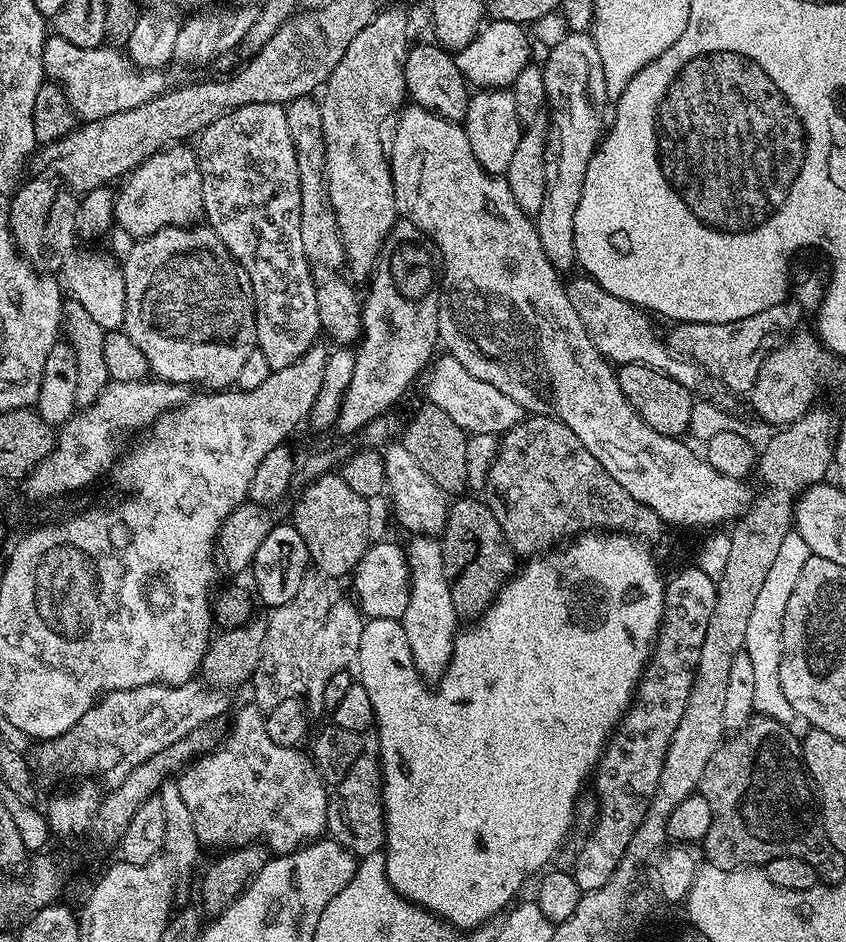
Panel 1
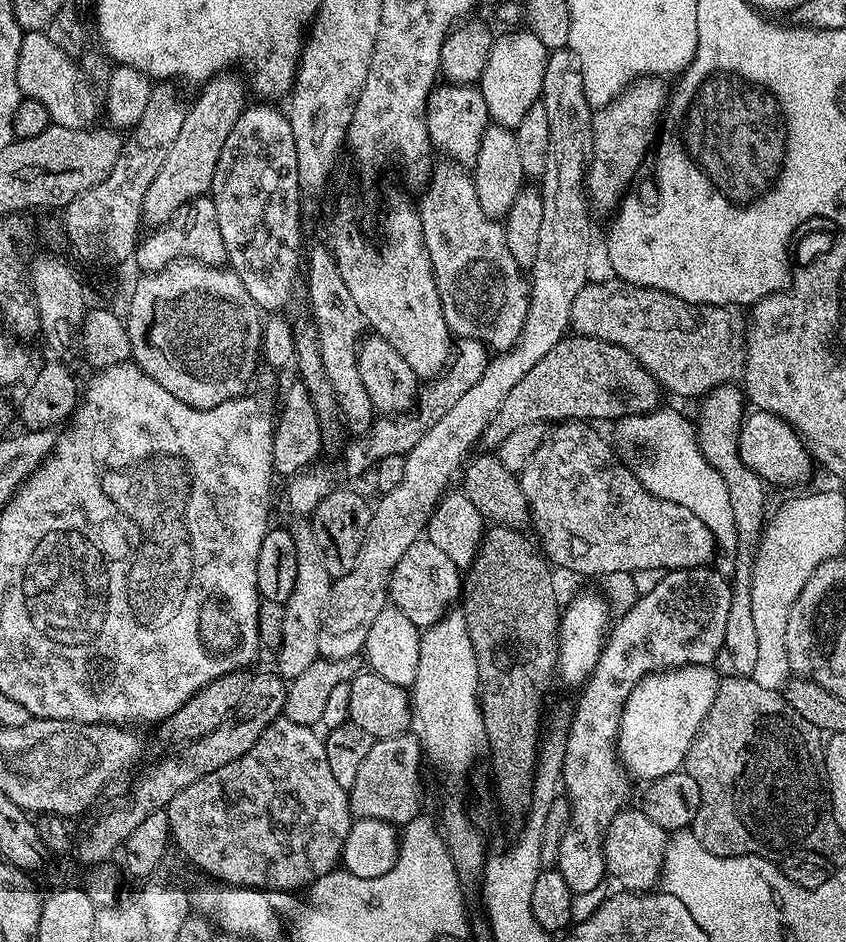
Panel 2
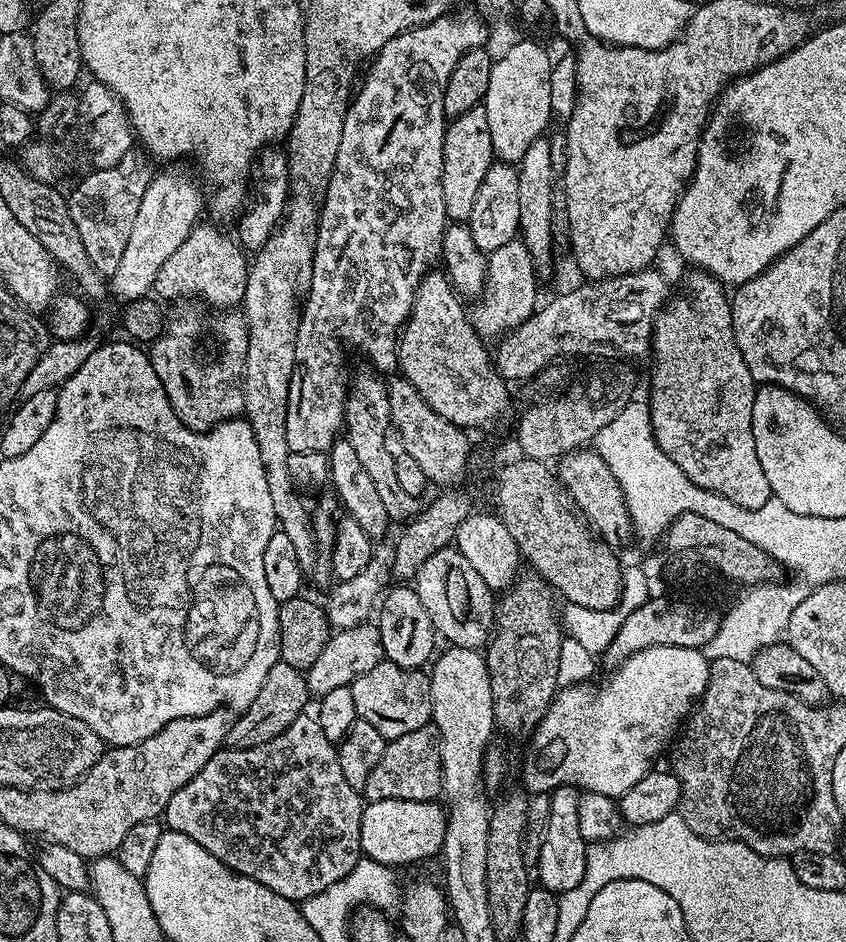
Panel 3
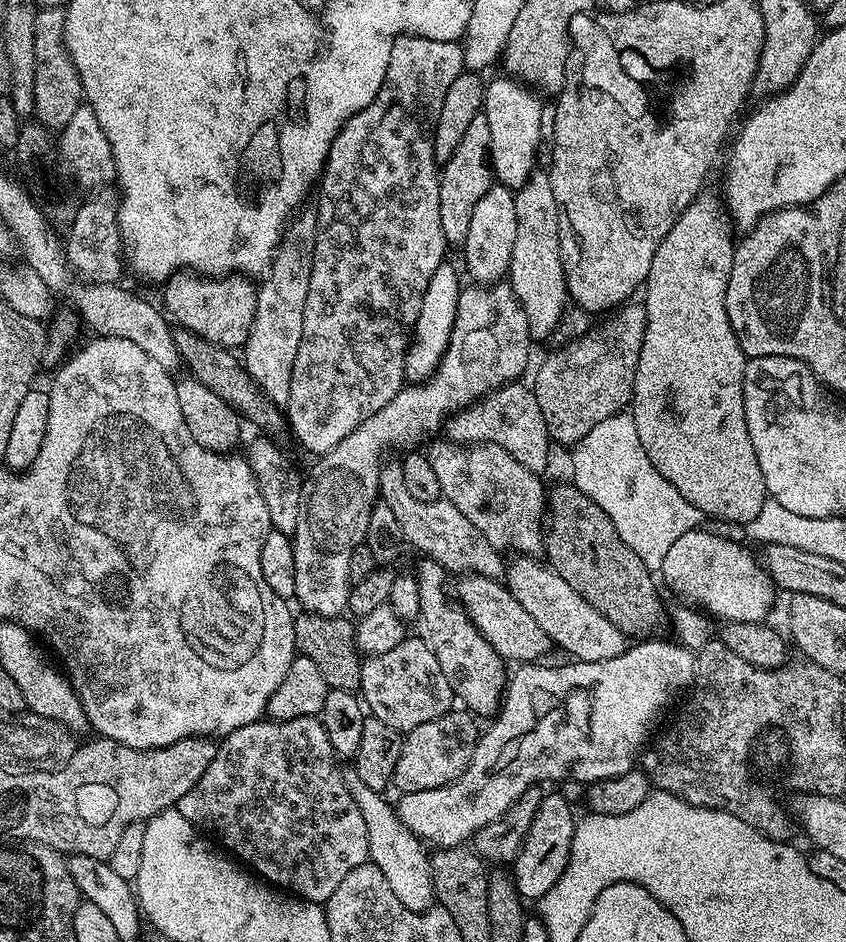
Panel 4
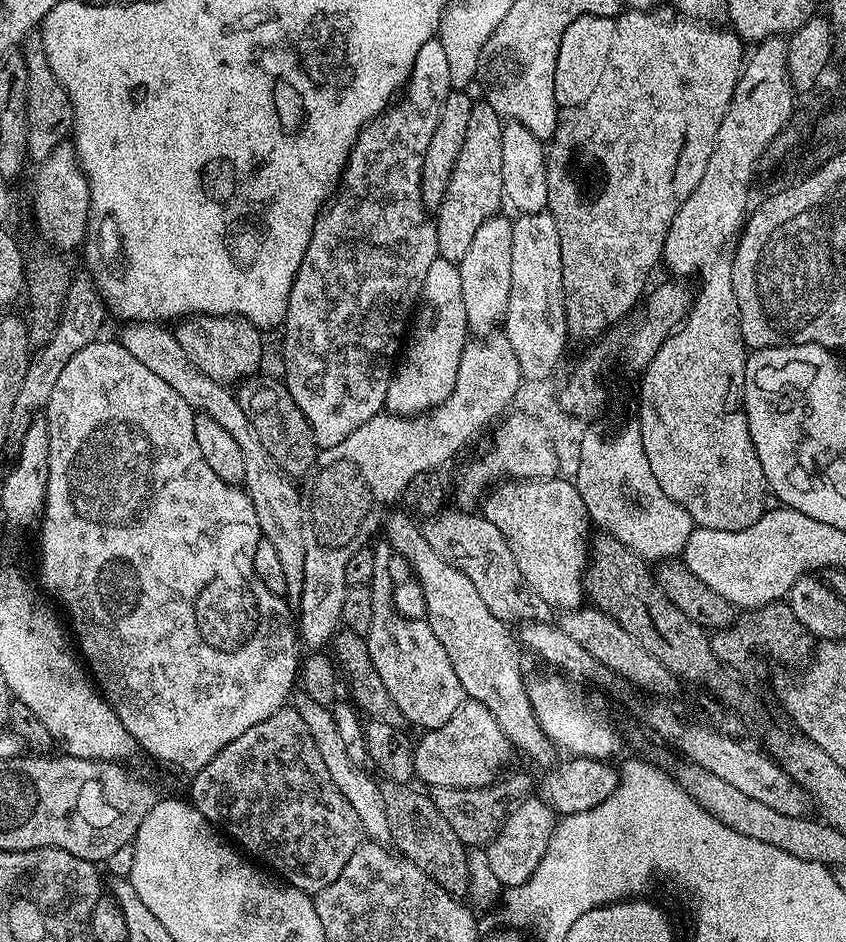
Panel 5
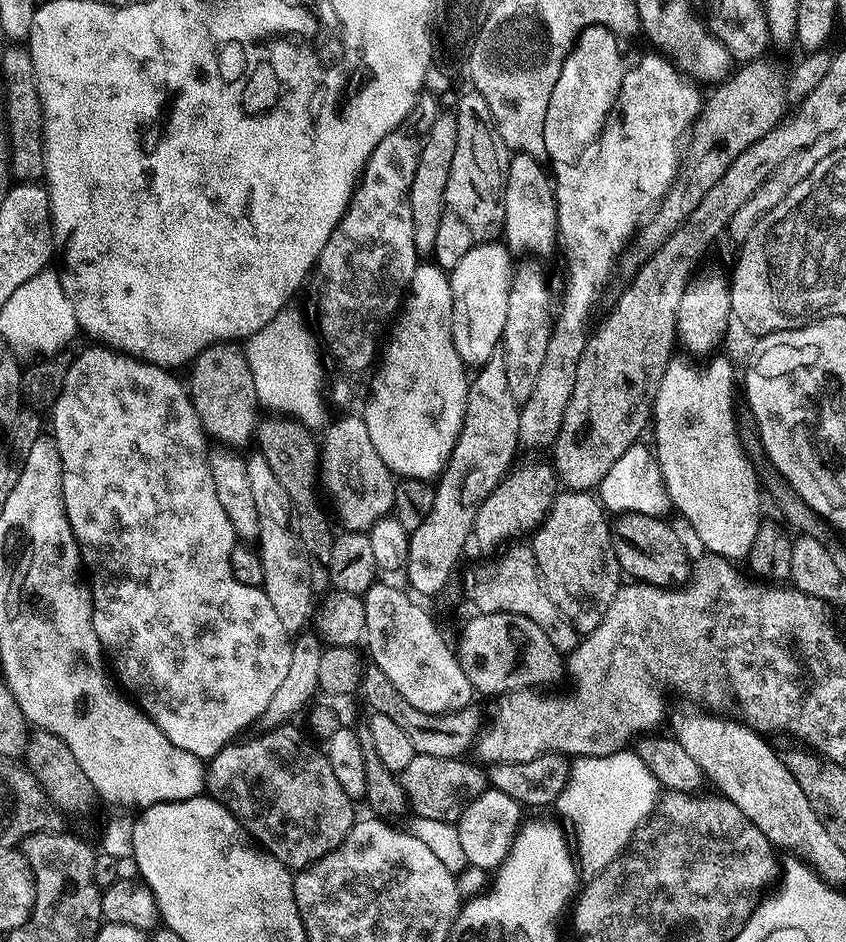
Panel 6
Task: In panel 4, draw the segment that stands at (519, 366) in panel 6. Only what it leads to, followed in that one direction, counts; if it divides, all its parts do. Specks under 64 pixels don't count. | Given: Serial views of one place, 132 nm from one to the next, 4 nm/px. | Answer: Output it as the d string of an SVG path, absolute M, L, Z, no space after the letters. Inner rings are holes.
M547 171L533 172L531 178L521 188L515 189L514 195L516 198L514 214L518 214L518 235L514 237L514 254L506 278L512 285L522 310L526 310L529 336L533 341L540 342L540 340L546 339L551 332L553 335L559 329L566 311L564 300L569 299L568 283L564 281L564 267L560 257L560 211L558 202L554 202L554 186L550 186Z

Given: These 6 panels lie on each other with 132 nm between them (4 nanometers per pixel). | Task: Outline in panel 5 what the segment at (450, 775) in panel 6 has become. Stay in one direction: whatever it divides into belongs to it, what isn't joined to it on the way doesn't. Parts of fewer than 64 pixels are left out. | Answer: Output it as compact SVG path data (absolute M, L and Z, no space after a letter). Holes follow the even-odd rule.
M512 772L493 788L488 787L431 789L432 801L438 806L442 818L450 822L454 834L458 834L458 838L466 846L487 846L496 837L509 805L533 795L534 776L532 780L528 772Z

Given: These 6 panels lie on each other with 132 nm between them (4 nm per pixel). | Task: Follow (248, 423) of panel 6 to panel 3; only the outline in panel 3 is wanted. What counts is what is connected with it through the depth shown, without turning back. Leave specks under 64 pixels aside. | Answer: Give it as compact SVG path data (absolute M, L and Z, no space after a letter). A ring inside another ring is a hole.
M197 223L182 246L162 262L156 275L155 295L164 302L180 302L192 298L188 296L197 296L212 310L232 310L243 305L250 260L244 257L245 249L231 238L212 224Z

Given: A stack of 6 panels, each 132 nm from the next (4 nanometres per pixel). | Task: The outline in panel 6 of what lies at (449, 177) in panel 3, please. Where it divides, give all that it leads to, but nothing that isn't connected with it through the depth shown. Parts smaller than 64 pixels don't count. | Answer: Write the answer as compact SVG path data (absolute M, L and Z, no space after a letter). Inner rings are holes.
M467 96L467 98L459 98L455 101L454 111L456 113L456 121L458 122L458 146L454 150L454 163L450 166L450 182L446 182L446 194L444 195L444 209L442 210L442 222L438 226L438 242L434 253L435 263L441 268L450 270L454 266L458 266L458 262L462 262L463 256L470 254L470 250L474 250L474 246L479 244L487 244L495 241L504 230L504 187L506 186L506 174L508 173L508 158L510 150L502 142L502 138L496 129L494 118L490 114L490 106L486 106L486 98L480 96Z

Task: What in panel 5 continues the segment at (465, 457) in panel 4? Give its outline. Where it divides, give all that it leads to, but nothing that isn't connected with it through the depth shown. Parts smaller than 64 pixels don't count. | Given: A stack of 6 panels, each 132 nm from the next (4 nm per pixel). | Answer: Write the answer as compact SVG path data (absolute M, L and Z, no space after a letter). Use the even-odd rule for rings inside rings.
M505 479L485 495L482 514L506 538L518 574L549 606L571 610L585 603L584 569L590 555L590 519L582 495L571 479Z

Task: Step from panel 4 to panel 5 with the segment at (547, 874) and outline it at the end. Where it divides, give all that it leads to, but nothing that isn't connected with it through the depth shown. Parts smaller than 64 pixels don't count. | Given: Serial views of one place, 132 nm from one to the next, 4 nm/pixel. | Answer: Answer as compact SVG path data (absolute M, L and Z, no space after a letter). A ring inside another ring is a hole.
M536 794L519 801L505 815L496 837L486 846L490 870L494 870L494 878L498 878L501 886L522 886L522 882L531 878L538 862L542 862L546 854L546 846L550 846L552 831L556 829L557 823L557 813Z

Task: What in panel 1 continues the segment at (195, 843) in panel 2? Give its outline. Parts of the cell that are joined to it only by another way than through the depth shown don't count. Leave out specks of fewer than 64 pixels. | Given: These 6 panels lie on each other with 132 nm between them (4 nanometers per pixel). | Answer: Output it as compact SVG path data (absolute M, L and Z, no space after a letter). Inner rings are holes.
M255 706L238 709L236 717L232 720L232 728L230 724L226 735L223 737L222 743L213 748L212 751L204 753L203 756L196 757L178 776L178 785L181 790L182 799L186 802L187 809L190 810L191 821L194 824L194 832L201 845L208 847L209 844L210 847L220 850L225 846L239 846L263 842L267 845L269 853L283 854L292 852L295 848L303 848L305 844L311 844L312 841L321 839L321 837L325 835L328 827L328 798L330 792L323 778L318 774L316 763L313 762L311 755L309 755L307 751L300 751L301 749L299 747L287 748L286 746L278 746L273 742L270 734L266 734L266 726L264 725L264 716L262 715L261 709Z

